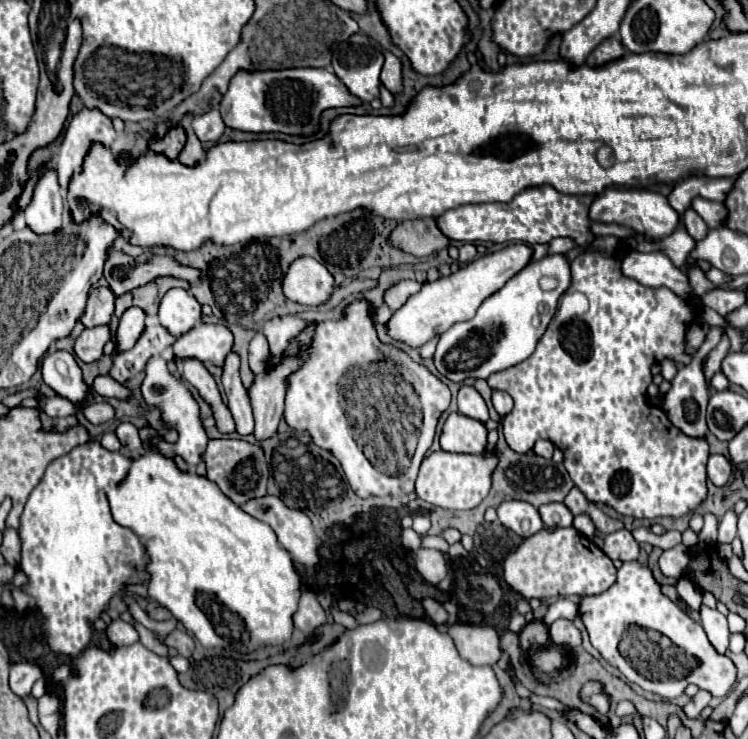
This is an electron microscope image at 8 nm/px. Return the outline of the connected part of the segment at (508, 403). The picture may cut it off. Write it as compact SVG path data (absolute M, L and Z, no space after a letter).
M494 391L492 393L492 403L494 403L500 417L504 417L512 411L512 397L506 391Z

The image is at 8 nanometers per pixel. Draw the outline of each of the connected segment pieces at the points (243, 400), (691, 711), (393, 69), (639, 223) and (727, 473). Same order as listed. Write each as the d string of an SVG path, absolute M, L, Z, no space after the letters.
M230 353L226 357L222 385L224 385L226 397L228 397L228 407L234 415L234 421L236 421L236 431L240 433L240 437L248 437L254 431L254 419L252 419L252 407L250 407L248 391L244 389L244 385L240 381L238 367L240 367L238 355Z
M698 691L698 693L682 707L684 715L686 715L688 719L700 719L700 711L710 703L710 699L712 699L712 695L710 695L708 691Z
M382 49L382 53L385 58L382 83L392 95L398 95L402 91L402 61L389 51Z
M606 189L602 195L598 195L590 207L590 219L592 221L602 221L602 223L618 223L632 227L634 231L654 237L654 239L664 239L676 231L680 225L680 213L672 209L668 199L660 193L646 191L646 189Z
M710 455L708 459L708 477L716 487L724 487L732 477L732 465L722 455Z

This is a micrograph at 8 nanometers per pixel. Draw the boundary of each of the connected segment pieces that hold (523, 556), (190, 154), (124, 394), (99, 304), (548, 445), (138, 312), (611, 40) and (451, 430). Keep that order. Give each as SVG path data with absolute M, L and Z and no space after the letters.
M574 527L556 531L538 531L506 557L504 561L506 583L526 599L554 599L570 595L598 595L604 593L616 581L616 567L596 545L590 549L590 541Z
M186 129L186 135L188 135L188 141L186 141L186 147L182 149L178 161L184 163L186 167L194 167L196 163L202 163L204 149L202 149L202 143L198 141L198 137L192 133L192 129Z
M106 373L106 375L98 375L98 377L94 379L94 383L92 383L92 389L94 389L98 395L102 395L102 397L116 397L116 399L120 399L120 401L128 401L130 395L132 395L132 391L130 391L124 383L116 381L116 379L110 377L108 373Z
M96 287L90 293L86 311L82 315L82 325L84 327L98 327L106 325L110 317L114 315L114 293L108 287Z
M538 439L538 441L536 441L536 445L534 445L534 453L536 453L536 455L540 455L540 457L550 459L550 457L552 457L552 453L554 453L554 443L552 443L552 441L548 441L548 439Z
M130 307L124 311L120 317L120 325L116 329L116 339L118 339L118 351L128 351L134 347L138 337L144 331L144 311L138 307Z
M608 37L608 39L604 39L592 53L590 53L590 57L588 57L588 65L590 67L600 67L600 65L604 65L604 63L610 63L612 59L620 59L620 57L624 57L624 53L626 53L626 49L622 47L622 43L618 41L618 37Z
M450 413L440 435L440 447L450 453L482 453L486 447L484 423L462 413Z

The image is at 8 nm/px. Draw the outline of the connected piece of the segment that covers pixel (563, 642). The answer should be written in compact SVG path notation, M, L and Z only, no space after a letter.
M558 619L548 629L550 629L552 643L558 645L558 647L562 647L562 649L566 649L566 651L574 651L574 649L578 649L582 645L580 631L568 619Z

